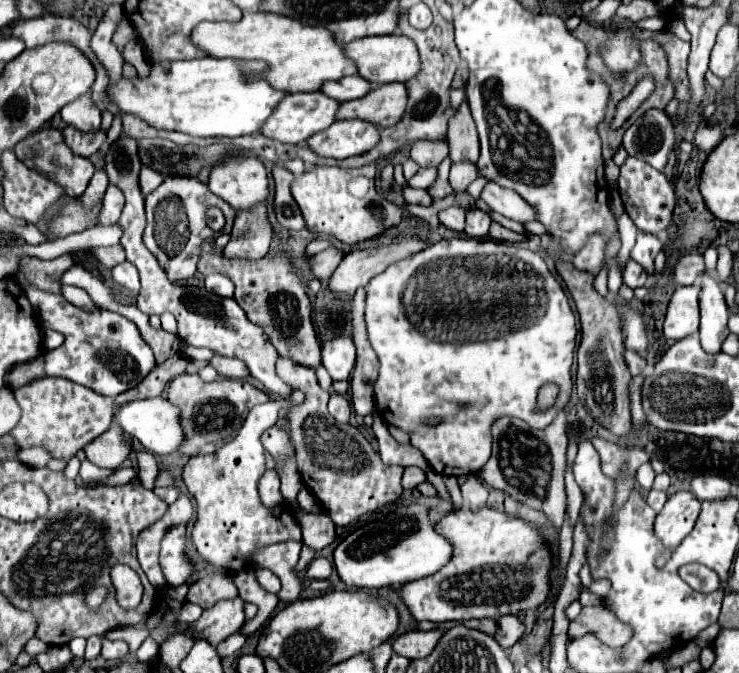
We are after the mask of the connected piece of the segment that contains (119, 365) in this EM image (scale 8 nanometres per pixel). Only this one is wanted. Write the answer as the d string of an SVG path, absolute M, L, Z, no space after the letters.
M31 284L26 285L25 295L28 296L30 304L34 306L38 322L42 324L42 328L52 328L52 330L64 334L64 338L66 338L60 348L44 354L46 376L62 376L62 378L68 378L76 384L88 386L102 396L118 396L118 394L134 388L136 384L140 384L148 376L148 372L154 368L154 354L152 354L150 346L140 338L138 326L132 320L128 320L126 316L108 312L108 310L100 310L100 308L96 312L90 312L90 314L82 312L74 304L66 302L64 296L52 296L48 292L36 292L36 287Z

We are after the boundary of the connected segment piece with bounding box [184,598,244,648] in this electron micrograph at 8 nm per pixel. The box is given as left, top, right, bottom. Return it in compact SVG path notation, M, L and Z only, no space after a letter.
M220 600L212 608L204 610L202 616L188 624L184 634L194 640L204 640L210 646L218 646L230 634L238 632L244 624L244 600Z

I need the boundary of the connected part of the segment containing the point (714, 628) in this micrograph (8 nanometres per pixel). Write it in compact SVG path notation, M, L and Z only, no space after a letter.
M712 624L712 626L708 626L704 632L700 632L700 636L696 636L694 642L696 642L700 648L712 646L712 642L714 642L716 636L718 636L718 632L720 632L720 624Z

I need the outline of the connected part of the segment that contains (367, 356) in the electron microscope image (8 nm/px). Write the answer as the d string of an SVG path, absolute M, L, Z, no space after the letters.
M360 288L352 298L354 316L354 344L358 350L356 368L352 372L352 404L356 414L366 416L374 412L374 382L378 378L378 356L372 350L364 324L364 290Z

